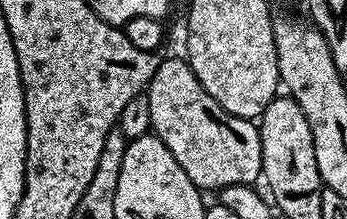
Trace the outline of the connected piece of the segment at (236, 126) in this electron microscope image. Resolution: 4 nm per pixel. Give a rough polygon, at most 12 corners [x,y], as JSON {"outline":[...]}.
{"outline":[[182,56],[145,92],[151,133],[199,190],[262,178],[259,125]]}

